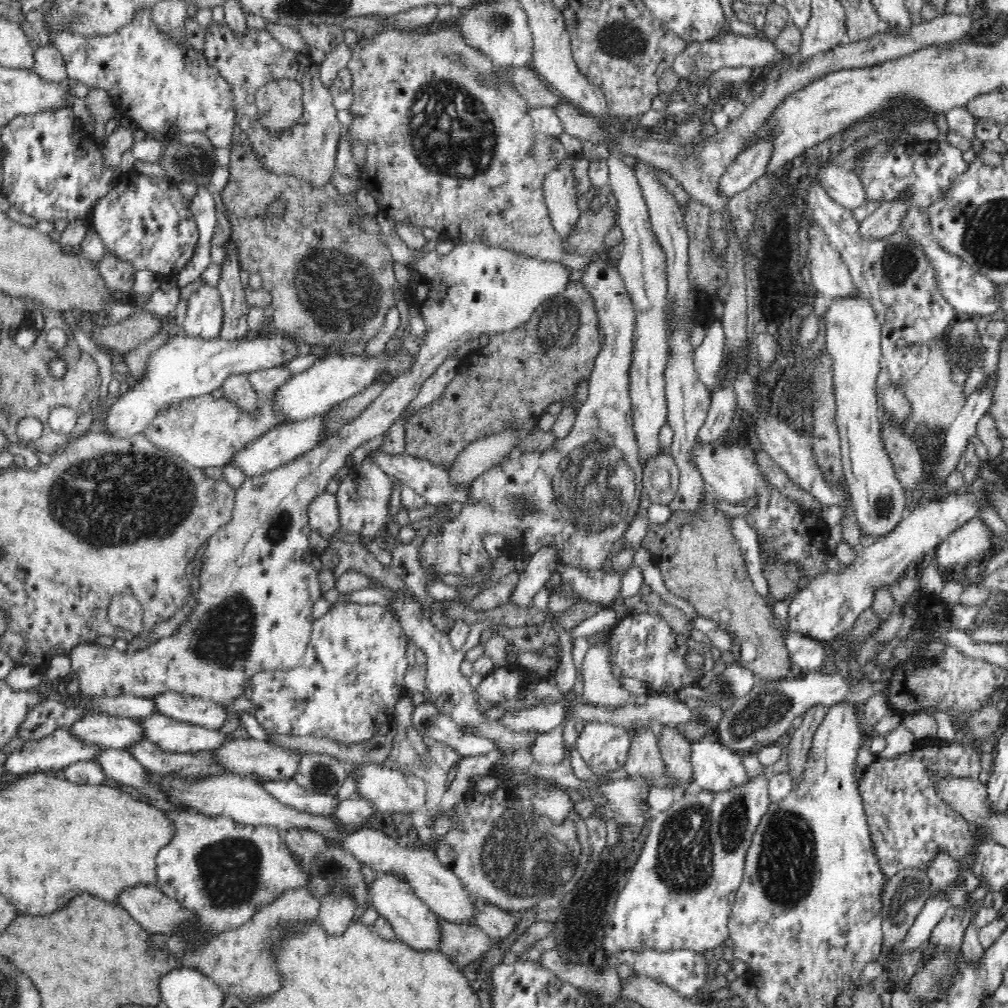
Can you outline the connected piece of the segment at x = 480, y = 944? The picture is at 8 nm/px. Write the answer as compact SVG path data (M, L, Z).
M439 919L441 928L441 952L454 957L456 964L466 966L486 954L494 940L479 926L451 924L446 919Z

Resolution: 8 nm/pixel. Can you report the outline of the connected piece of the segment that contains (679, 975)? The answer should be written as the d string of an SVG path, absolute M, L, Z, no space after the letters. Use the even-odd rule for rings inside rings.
M690 949L669 951L643 950L626 952L623 955L614 954L609 958L607 965L617 968L624 960L630 964L630 968L634 973L664 983L674 988L682 997L692 997L707 983L706 976L704 976L706 970L709 970L711 973L716 968L714 959L712 959L712 962L706 962L706 958L702 954Z

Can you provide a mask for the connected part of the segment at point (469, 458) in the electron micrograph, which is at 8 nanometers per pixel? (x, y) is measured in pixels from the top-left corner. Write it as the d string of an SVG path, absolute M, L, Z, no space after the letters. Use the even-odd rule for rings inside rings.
M490 435L474 439L462 450L454 469L448 468L451 482L471 486L473 480L490 470L491 464L511 448L512 441L508 436Z

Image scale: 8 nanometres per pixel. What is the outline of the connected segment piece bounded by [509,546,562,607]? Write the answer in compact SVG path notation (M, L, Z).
M544 546L536 555L533 555L522 574L519 574L519 580L516 588L510 596L510 604L516 606L528 606L534 598L534 595L549 580L552 571L557 570L562 564L560 555L556 553L555 546Z

